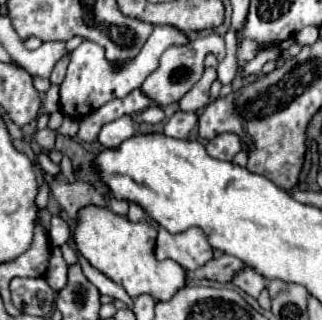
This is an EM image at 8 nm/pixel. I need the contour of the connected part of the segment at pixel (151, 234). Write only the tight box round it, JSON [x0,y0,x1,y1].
[73,206,185,300]

